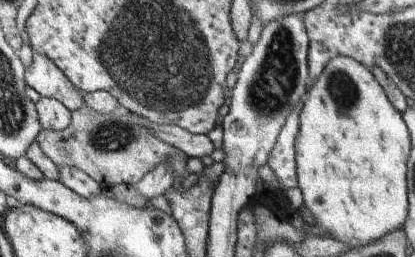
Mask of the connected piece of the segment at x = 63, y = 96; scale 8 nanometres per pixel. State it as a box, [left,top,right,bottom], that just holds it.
[25,51,86,113]

